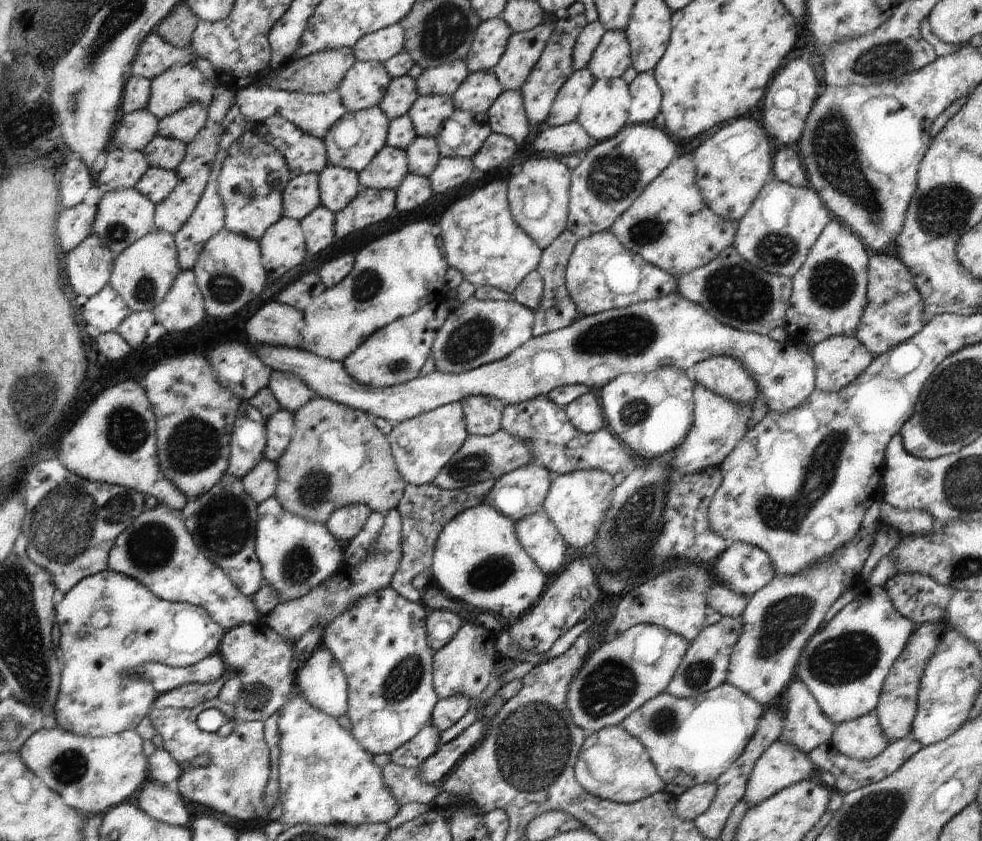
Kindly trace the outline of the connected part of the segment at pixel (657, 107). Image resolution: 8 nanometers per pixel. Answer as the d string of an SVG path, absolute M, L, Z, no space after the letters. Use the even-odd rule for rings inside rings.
M652 72L638 73L630 89L630 106L627 124L642 124L654 121L661 110L662 91Z

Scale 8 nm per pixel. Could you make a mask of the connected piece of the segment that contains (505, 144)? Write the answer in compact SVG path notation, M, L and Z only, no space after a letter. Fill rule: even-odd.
M496 133L490 134L484 146L471 158L474 169L481 172L490 172L500 164L508 162L512 156L517 157L517 144L507 136Z

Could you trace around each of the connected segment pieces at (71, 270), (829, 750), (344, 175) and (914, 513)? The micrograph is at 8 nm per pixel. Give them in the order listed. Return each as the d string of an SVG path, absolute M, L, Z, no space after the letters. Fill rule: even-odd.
M94 234L69 250L63 264L73 296L84 294L90 298L108 285L114 259L114 254Z
M907 737L906 739L891 741L880 756L865 761L848 758L848 756L842 754L839 750L836 750L833 744L820 744L818 748L815 748L807 755L816 766L820 767L822 772L830 772L830 774L834 776L835 784L833 788L838 793L845 795L856 789L884 780L884 778L896 772L906 760L912 758L912 756L919 750L922 750L922 748L924 748L924 746L922 746L920 742Z
M328 166L318 175L321 205L330 212L344 210L362 188L356 171Z
M882 500L880 521L896 530L900 536L918 532L922 534L930 534L932 526L934 526L934 518L928 514L926 510L906 510L900 509L886 504Z

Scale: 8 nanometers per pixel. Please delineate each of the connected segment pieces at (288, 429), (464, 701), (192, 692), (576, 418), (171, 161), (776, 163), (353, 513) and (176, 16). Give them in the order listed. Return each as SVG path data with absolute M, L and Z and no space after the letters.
M278 410L266 421L266 446L264 456L266 460L277 463L290 440L294 436L293 413L288 410Z
M466 694L439 699L436 706L434 706L434 710L432 710L430 724L434 728L438 728L440 734L444 733L445 730L454 726L468 712L470 704L470 698Z
M224 678L210 684L190 683L178 686L170 692L159 694L154 700L152 709L177 708L193 709L195 706L202 704L210 699L215 699L220 692L220 688L226 684Z
M596 391L579 396L564 409L572 426L584 434L592 434L606 427Z
M156 135L143 149L146 162L151 167L176 170L185 156L187 144L175 138Z
M790 146L780 148L776 154L773 154L772 170L773 178L784 181L790 186L798 188L810 186L803 160Z
M354 503L334 510L334 514L325 522L326 530L338 542L349 543L362 529L372 509L367 504Z
M181 2L155 26L154 31L174 48L184 48L191 44L198 21L199 18Z

